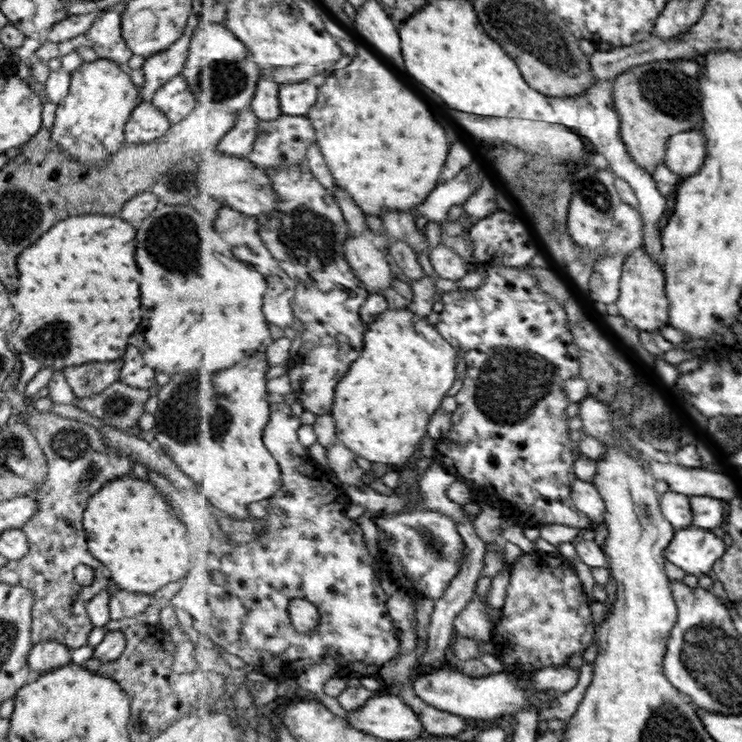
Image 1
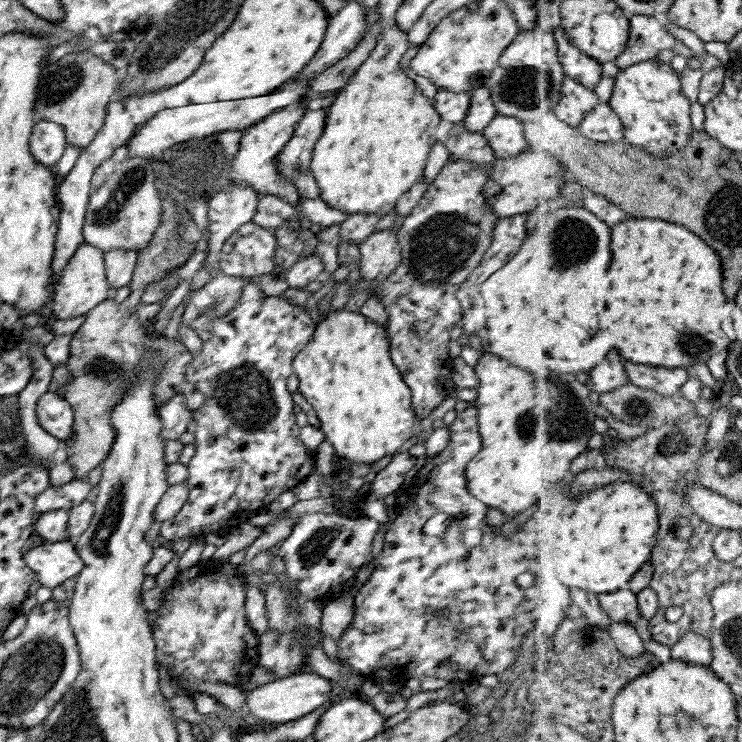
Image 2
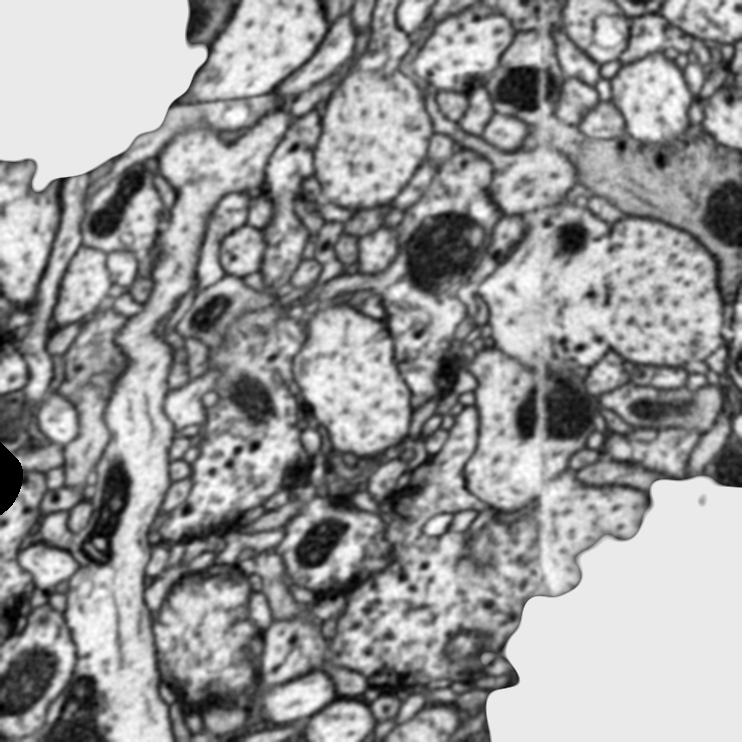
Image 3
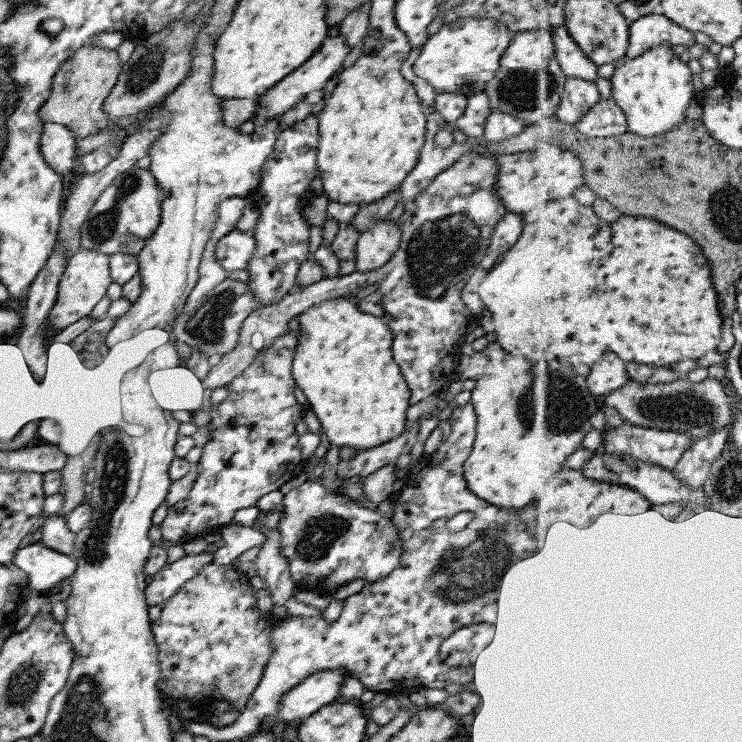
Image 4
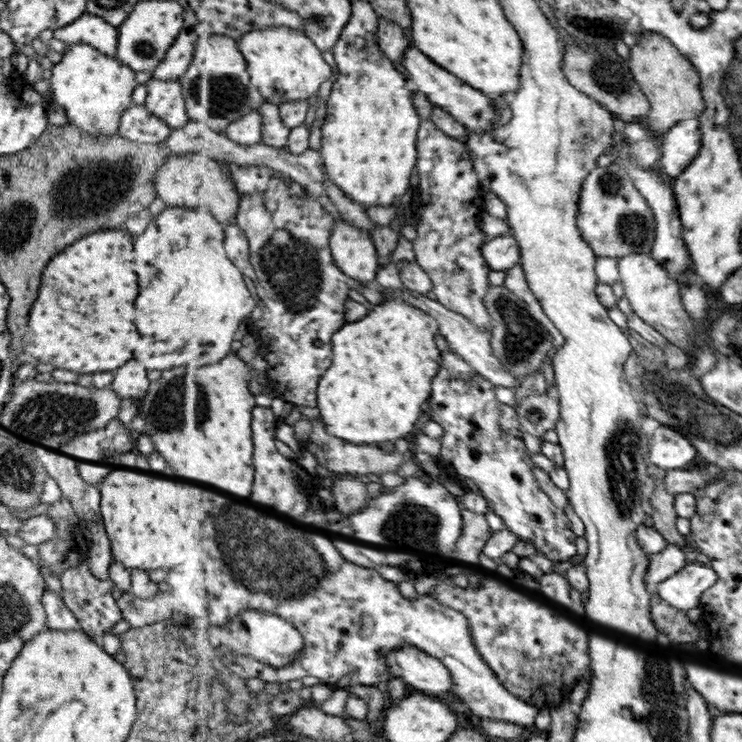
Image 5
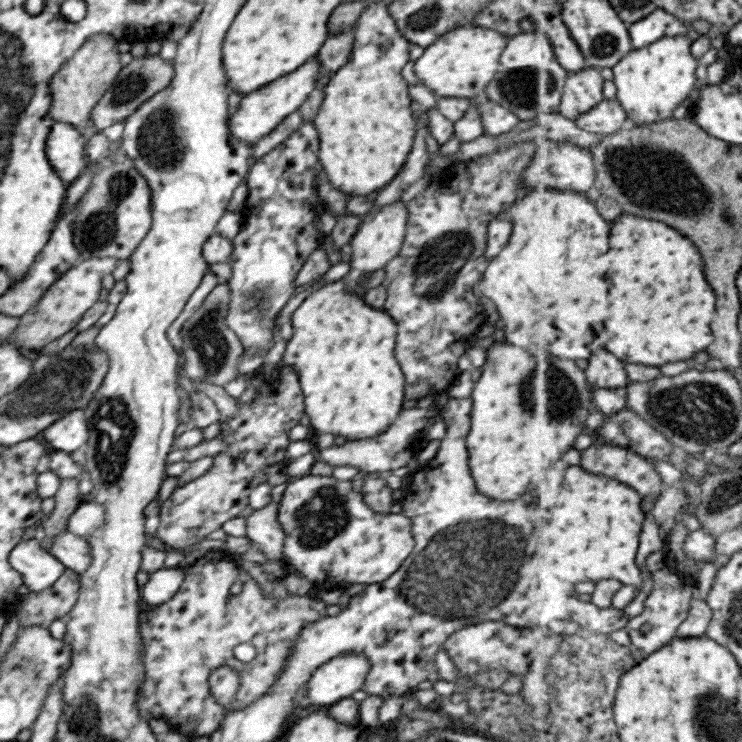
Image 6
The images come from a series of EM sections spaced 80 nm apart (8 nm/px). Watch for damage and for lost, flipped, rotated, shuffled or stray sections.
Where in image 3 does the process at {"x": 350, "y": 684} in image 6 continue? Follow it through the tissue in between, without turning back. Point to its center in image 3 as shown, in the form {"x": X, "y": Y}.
{"x": 301, "y": 697}

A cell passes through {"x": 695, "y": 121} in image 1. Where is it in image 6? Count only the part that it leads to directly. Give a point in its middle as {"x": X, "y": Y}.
{"x": 73, "y": 88}

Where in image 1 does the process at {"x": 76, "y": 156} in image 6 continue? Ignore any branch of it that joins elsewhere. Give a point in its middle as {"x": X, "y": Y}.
{"x": 687, "y": 152}

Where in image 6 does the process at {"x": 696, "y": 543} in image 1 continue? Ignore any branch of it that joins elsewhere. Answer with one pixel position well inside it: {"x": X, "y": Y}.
{"x": 37, "y": 570}

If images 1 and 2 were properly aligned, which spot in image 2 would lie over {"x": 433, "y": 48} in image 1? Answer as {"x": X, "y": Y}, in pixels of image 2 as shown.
{"x": 293, "y": 35}

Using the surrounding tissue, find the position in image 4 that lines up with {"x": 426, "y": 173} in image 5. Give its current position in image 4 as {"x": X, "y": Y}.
{"x": 306, "y": 170}

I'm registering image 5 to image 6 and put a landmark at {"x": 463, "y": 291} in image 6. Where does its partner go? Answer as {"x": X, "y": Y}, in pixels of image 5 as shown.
{"x": 269, "y": 305}

